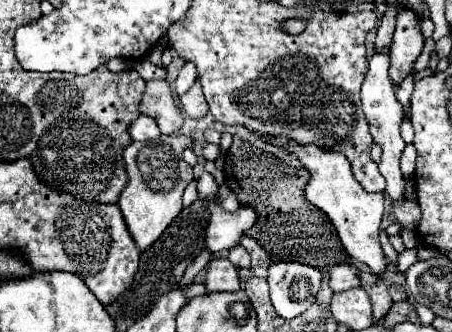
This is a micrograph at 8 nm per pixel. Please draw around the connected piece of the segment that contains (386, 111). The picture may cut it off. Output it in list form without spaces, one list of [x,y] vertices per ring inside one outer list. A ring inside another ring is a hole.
[[[384,49],[384,51],[378,51],[370,57],[370,69],[366,73],[360,99],[362,99],[364,115],[368,119],[368,129],[372,131],[372,139],[382,149],[382,159],[378,163],[378,169],[386,179],[386,195],[392,201],[404,201],[406,199],[406,179],[400,171],[400,157],[402,157],[402,151],[406,147],[406,143],[400,135],[400,123],[404,119],[404,111],[402,111],[400,101],[396,99],[396,87],[394,87],[390,75],[388,75],[388,69],[390,69],[388,51],[390,49]]]

